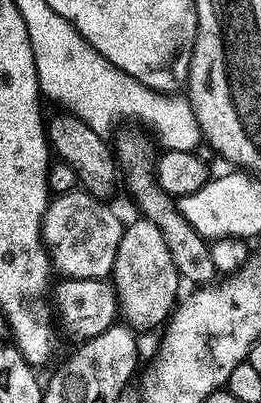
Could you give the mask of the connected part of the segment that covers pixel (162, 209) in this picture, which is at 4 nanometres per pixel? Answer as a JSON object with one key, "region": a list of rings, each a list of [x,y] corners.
{"region":[[[125,130],[118,136],[117,146],[115,142],[115,161],[123,175],[124,189],[125,186],[129,189],[129,194],[133,197],[138,212],[141,213],[138,215],[144,221],[155,224],[155,228],[159,228],[159,232],[163,234],[167,252],[171,252],[171,260],[182,279],[186,283],[197,282],[193,284],[212,283],[217,269],[215,264],[211,264],[209,242],[182,216],[178,199],[161,187],[160,180],[157,179],[159,150],[155,142],[154,146],[147,135],[140,134],[137,130]]]}

